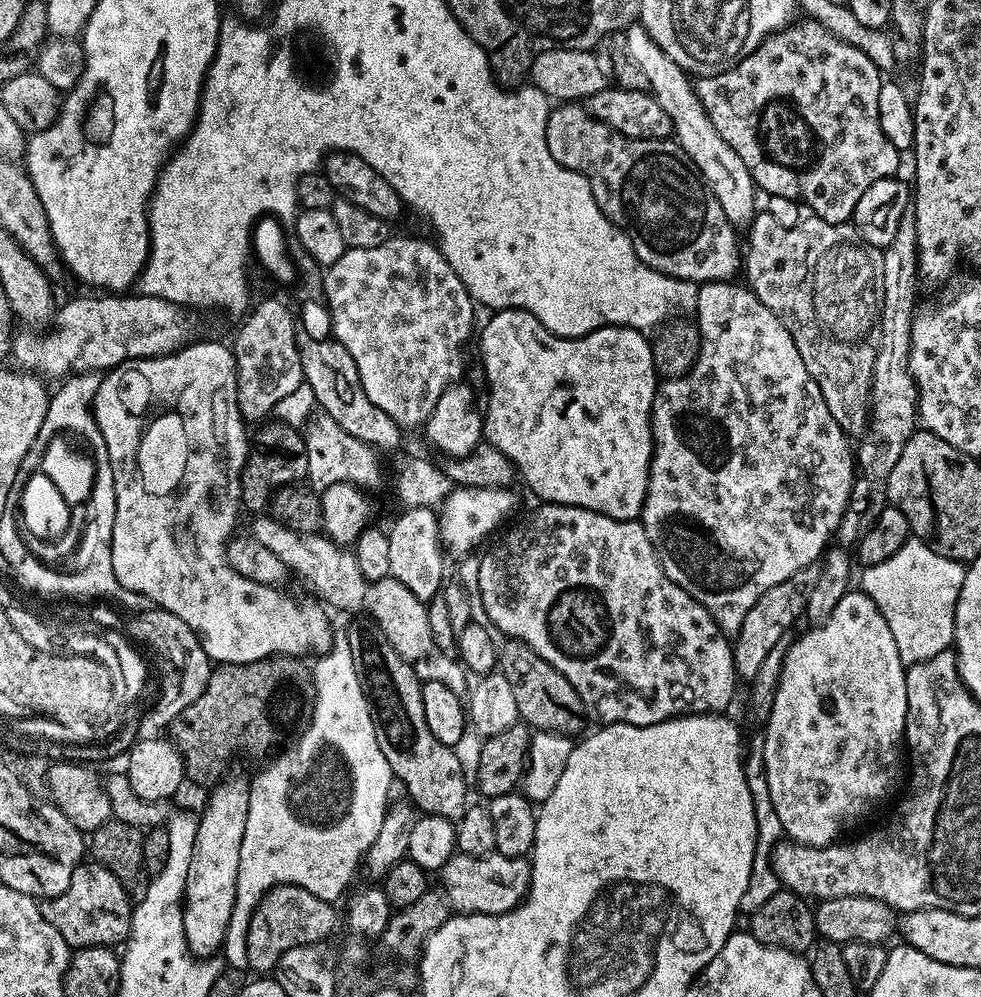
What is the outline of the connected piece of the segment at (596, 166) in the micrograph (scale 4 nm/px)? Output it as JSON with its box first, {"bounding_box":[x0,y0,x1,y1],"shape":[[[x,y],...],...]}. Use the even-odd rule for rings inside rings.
{"bounding_box":[546,102,742,286],"shape":[[[560,102],[555,105],[548,113],[548,121],[546,122],[546,146],[550,150],[550,154],[558,161],[562,167],[574,170],[578,174],[582,174],[590,182],[590,190],[594,194],[594,198],[598,202],[598,206],[602,210],[602,214],[606,214],[606,218],[614,225],[621,228],[628,236],[628,243],[634,246],[634,250],[638,254],[638,258],[642,262],[646,262],[646,266],[650,266],[654,270],[658,270],[662,274],[672,276],[676,280],[691,280],[693,284],[699,286],[709,282],[728,282],[733,279],[732,276],[742,264],[742,248],[736,245],[737,229],[726,218],[726,214],[722,210],[722,206],[718,202],[718,198],[714,198],[714,194],[708,185],[704,182],[699,170],[694,166],[691,158],[683,152],[680,145],[675,139],[667,140],[635,140],[629,136],[624,136],[618,130],[614,130],[610,126],[606,126],[600,120],[596,120],[589,114],[587,107],[580,102]]]}

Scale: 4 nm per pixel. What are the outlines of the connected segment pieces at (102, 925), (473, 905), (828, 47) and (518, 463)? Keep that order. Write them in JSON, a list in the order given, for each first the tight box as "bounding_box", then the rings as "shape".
[{"bounding_box":[40,862,133,950],"shape":[[[81,862],[66,891],[52,900],[43,901],[40,913],[54,930],[58,930],[58,934],[62,934],[69,949],[75,950],[123,945],[130,934],[133,907],[122,882],[118,882],[110,870],[95,862]]]},{"bounding_box":[439,854,532,916],"shape":[[[493,854],[490,856],[451,856],[439,873],[442,891],[460,914],[481,912],[484,916],[497,916],[514,910],[528,895],[532,886],[532,865],[525,857],[510,858]]]},{"bounding_box":[694,18,902,224],"shape":[[[809,18],[800,19],[789,24],[787,28],[767,36],[758,46],[758,50],[736,61],[731,68],[725,68],[715,74],[704,74],[708,76],[702,77],[700,81],[697,79],[694,85],[710,122],[714,122],[714,130],[718,130],[718,134],[726,138],[734,154],[738,154],[738,158],[746,162],[746,166],[752,172],[752,182],[761,193],[768,196],[785,196],[791,200],[799,197],[811,215],[820,216],[828,223],[846,224],[851,221],[852,211],[858,206],[858,198],[862,198],[862,194],[871,184],[885,178],[895,177],[899,173],[896,171],[900,168],[902,152],[901,149],[892,145],[890,138],[886,138],[880,125],[878,94],[882,83],[881,69],[877,68],[875,62],[871,61],[862,50],[839,40],[834,34],[830,34],[829,30],[824,29],[818,21]]]},{"bounding_box":[480,308,658,520],"shape":[[[502,308],[491,313],[480,332],[480,360],[484,363],[484,376],[488,379],[488,412],[483,413],[483,439],[492,444],[510,461],[513,469],[524,479],[524,484],[537,496],[537,501],[550,504],[565,504],[575,508],[594,510],[615,520],[635,520],[644,509],[648,489],[648,475],[652,465],[652,407],[658,387],[658,373],[652,357],[649,337],[638,328],[623,328],[607,324],[585,336],[556,336],[534,314],[521,308]]]}]

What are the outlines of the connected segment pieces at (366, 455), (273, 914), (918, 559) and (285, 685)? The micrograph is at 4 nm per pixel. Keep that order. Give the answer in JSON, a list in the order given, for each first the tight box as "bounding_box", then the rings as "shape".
[{"bounding_box":[304,411,382,492],"shape":[[[317,411],[304,430],[305,448],[307,450],[307,483],[317,492],[323,492],[332,485],[355,484],[365,491],[376,489],[382,482],[382,468],[378,462],[377,449],[372,448],[361,439],[347,434],[342,426],[326,415]]]},{"bounding_box":[242,885,338,974],"shape":[[[278,885],[276,888],[272,888],[270,889],[270,891],[268,893],[266,893],[264,895],[264,897],[261,898],[260,903],[257,905],[257,907],[253,910],[252,912],[252,916],[249,918],[249,922],[248,922],[248,931],[247,931],[247,935],[243,937],[242,940],[242,948],[244,951],[244,948],[246,951],[248,951],[248,960],[250,963],[252,963],[252,968],[254,971],[253,973],[256,974],[268,974],[271,973],[273,971],[273,969],[275,969],[276,963],[279,962],[279,958],[276,957],[276,952],[282,952],[280,951],[280,948],[284,949],[284,951],[286,951],[286,949],[288,949],[288,940],[293,940],[294,942],[294,938],[296,938],[296,930],[300,930],[300,932],[298,932],[298,936],[300,936],[300,938],[319,938],[320,939],[320,932],[322,932],[322,930],[330,930],[333,933],[335,933],[337,931],[338,928],[338,924],[336,923],[336,912],[335,907],[333,907],[333,905],[331,903],[328,903],[326,901],[322,901],[321,898],[316,898],[314,896],[314,894],[310,894],[310,892],[308,890],[304,890],[302,888],[302,886],[298,886],[298,885]]]},{"bounding_box":[859,538,965,665],"shape":[[[909,538],[902,550],[898,550],[898,554],[886,558],[886,562],[878,562],[861,571],[859,591],[866,593],[886,618],[886,626],[890,626],[890,634],[894,634],[894,646],[898,646],[898,654],[904,665],[926,662],[934,658],[934,654],[940,654],[953,647],[956,638],[956,603],[962,590],[965,571],[965,565],[961,561],[945,556],[939,557],[938,560],[931,544],[926,544],[919,538]]]},{"bounding_box":[170,656,316,786],"shape":[[[267,656],[261,660],[255,660],[254,662],[246,662],[245,664],[222,664],[213,667],[210,678],[208,679],[208,689],[198,697],[190,706],[186,706],[184,716],[178,719],[172,720],[170,725],[170,736],[174,741],[177,750],[180,752],[180,756],[184,760],[184,775],[189,781],[192,780],[196,784],[208,784],[207,786],[215,786],[225,779],[226,773],[224,772],[228,768],[228,763],[231,762],[232,756],[236,756],[240,751],[244,751],[248,756],[264,756],[271,748],[279,749],[280,743],[284,740],[284,735],[299,722],[300,719],[305,719],[306,713],[311,709],[312,705],[316,703],[316,684],[312,680],[311,667],[303,659],[295,656]]]}]

